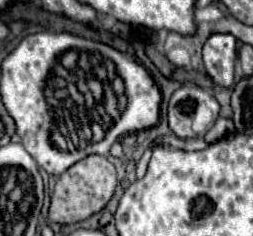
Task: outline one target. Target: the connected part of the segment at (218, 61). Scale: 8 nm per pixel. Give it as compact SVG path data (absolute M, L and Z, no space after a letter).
M212 35L204 43L204 67L214 85L232 87L236 65L236 39L230 35Z

